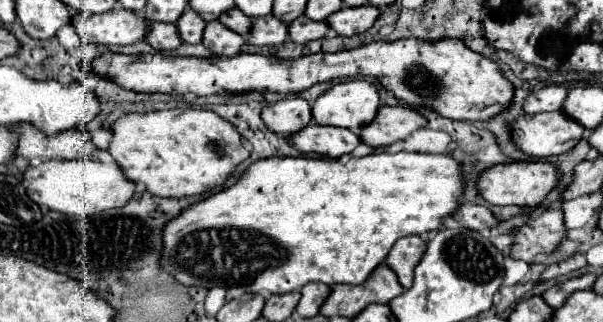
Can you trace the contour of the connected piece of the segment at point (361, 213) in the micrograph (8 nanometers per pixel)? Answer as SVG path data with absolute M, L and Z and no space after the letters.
M401 150L395 154L381 152L381 154L369 154L363 158L349 158L349 160L325 160L325 158L305 158L305 156L265 158L263 162L251 164L233 186L223 188L217 194L213 194L201 202L191 204L187 210L183 210L183 214L179 214L179 218L175 218L163 226L163 250L161 250L161 258L159 258L161 264L159 266L161 266L161 270L171 274L183 286L243 288L245 292L251 292L251 294L295 292L301 286L305 286L307 282L323 282L329 286L337 284L337 282L361 284L369 278L369 274L375 270L375 266L379 266L385 260L391 246L399 238L411 236L411 234L423 234L429 230L439 230L441 218L451 216L459 208L457 198L461 194L463 194L461 166L451 154L445 154L445 152L443 154L419 154L419 152Z

